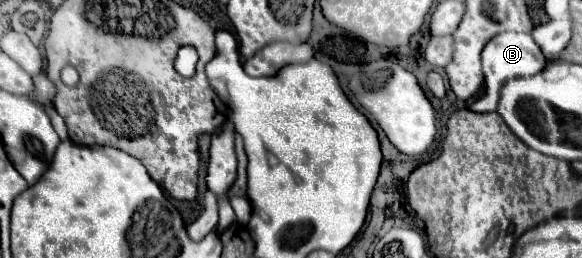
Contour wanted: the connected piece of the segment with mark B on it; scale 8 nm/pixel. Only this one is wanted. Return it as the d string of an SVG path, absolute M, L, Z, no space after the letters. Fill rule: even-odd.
M500 33L488 41L482 51L482 71L486 79L486 97L478 98L469 109L477 113L496 111L496 101L500 93L500 85L512 77L536 75L540 69L546 67L546 57L542 55L540 47L532 41L528 33Z

